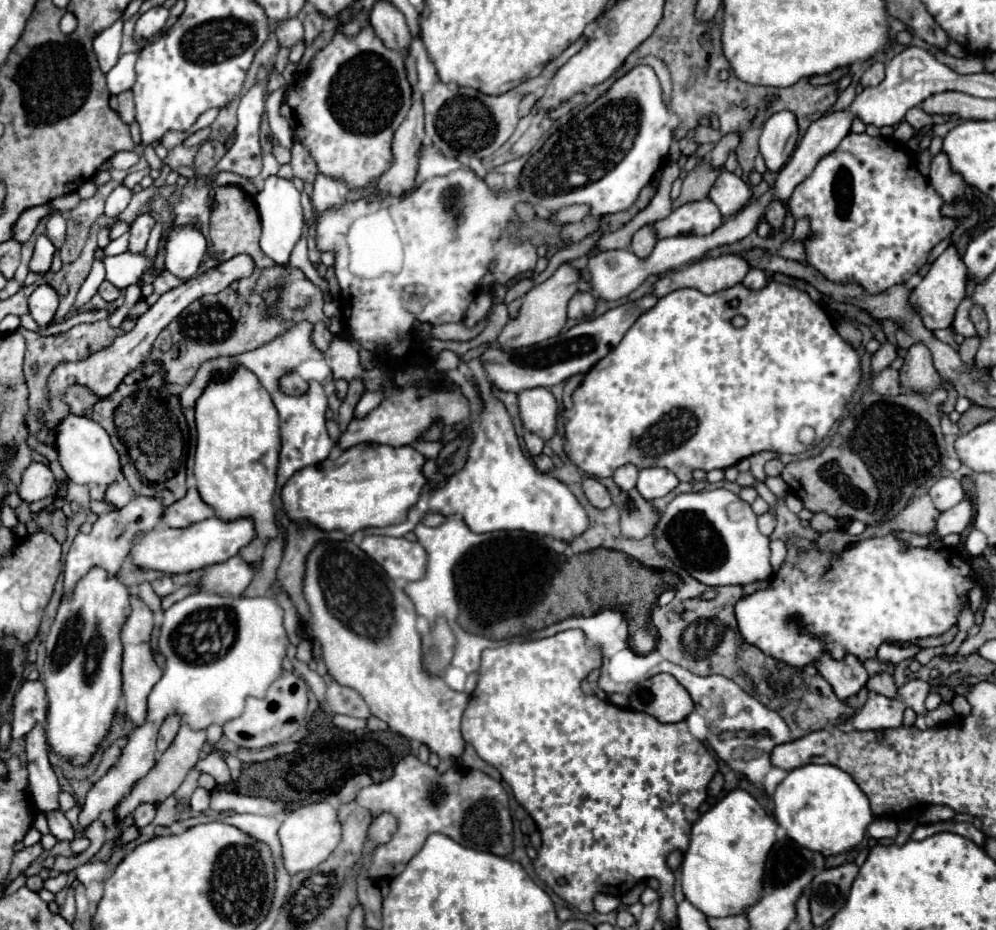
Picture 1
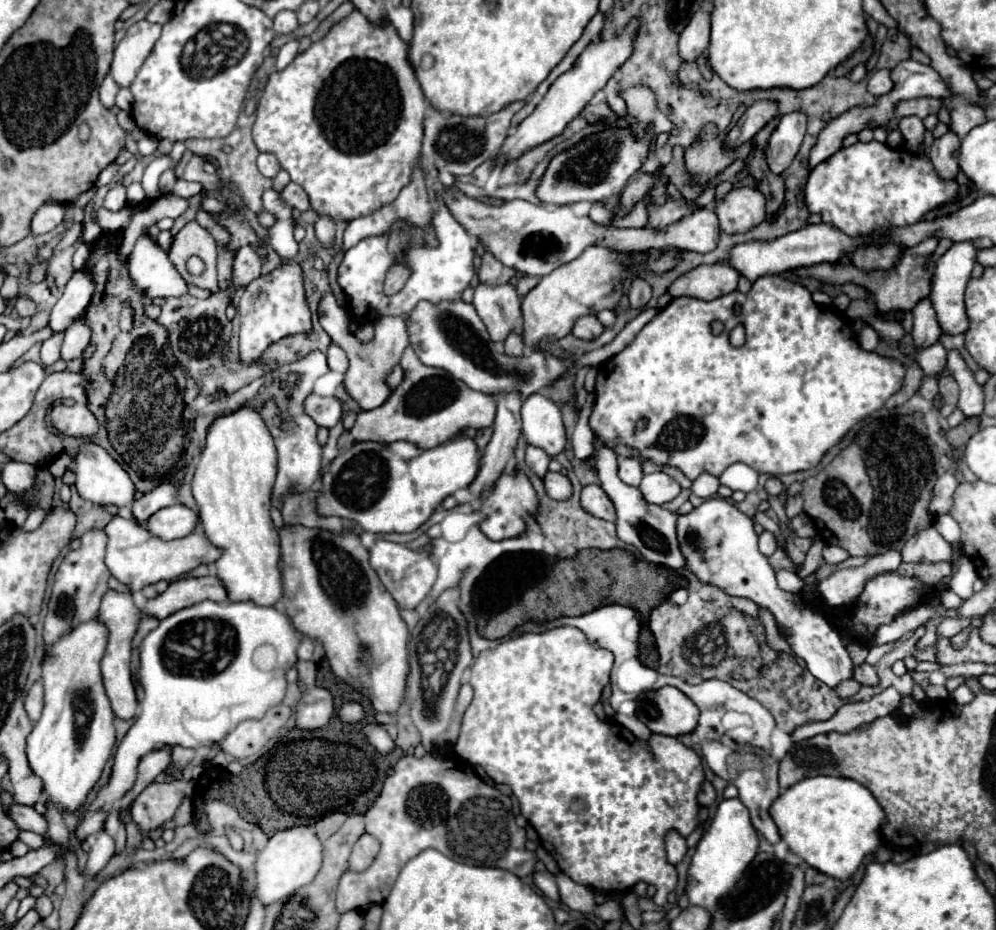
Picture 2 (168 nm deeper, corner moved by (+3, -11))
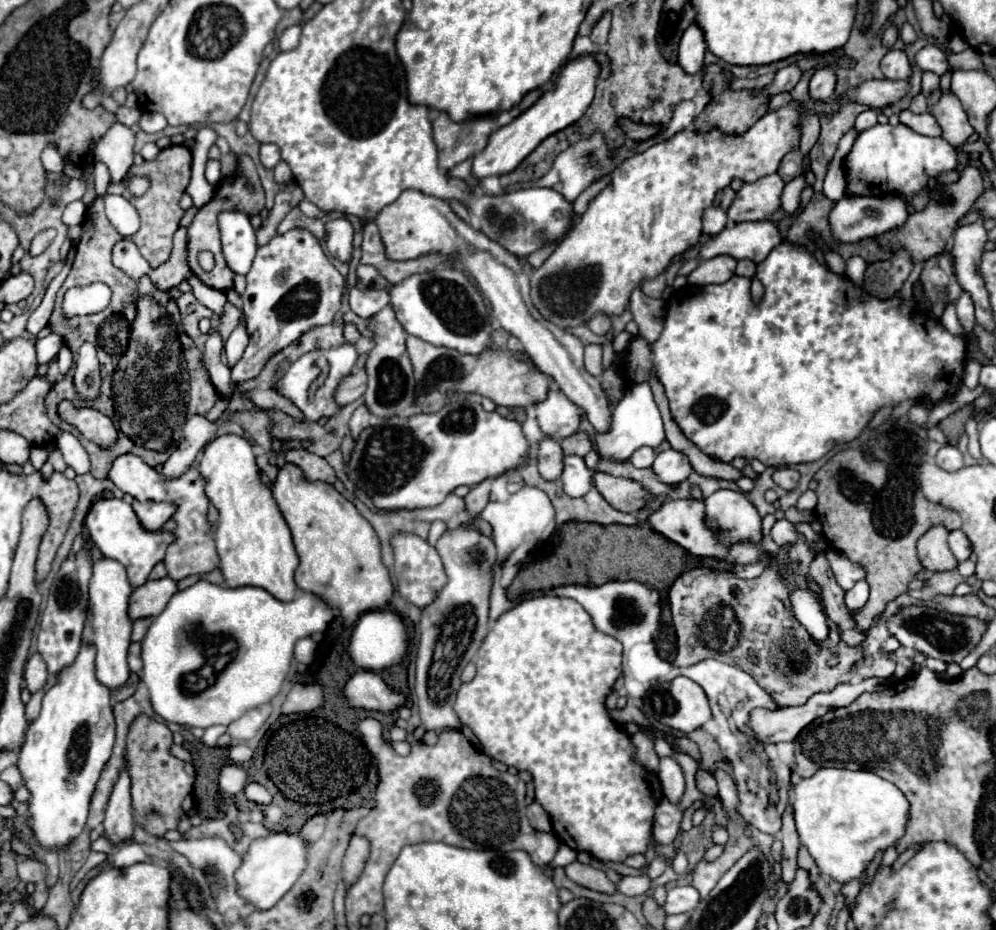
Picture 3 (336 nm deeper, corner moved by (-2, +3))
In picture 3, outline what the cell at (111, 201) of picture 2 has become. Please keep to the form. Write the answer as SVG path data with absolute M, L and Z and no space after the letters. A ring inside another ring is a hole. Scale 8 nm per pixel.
M120 122L112 124L112 128L96 142L94 148L94 160L104 162L108 166L114 182L124 180L126 172L132 166L132 156L134 156L134 132Z

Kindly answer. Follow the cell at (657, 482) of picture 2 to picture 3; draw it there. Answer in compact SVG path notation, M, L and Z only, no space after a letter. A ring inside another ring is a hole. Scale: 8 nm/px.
M668 448L664 452L658 452L658 456L652 464L652 470L660 478L660 482L676 486L690 476L692 466L690 466L688 456L684 456L684 452L676 452L676 450Z

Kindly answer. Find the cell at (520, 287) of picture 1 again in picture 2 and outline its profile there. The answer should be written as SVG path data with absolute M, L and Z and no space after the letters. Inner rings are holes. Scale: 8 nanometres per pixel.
M525 276L525 278L521 278L519 280L519 284L517 284L517 294L519 294L519 298L523 298L529 290L533 290L535 286L537 286L537 278L535 276Z

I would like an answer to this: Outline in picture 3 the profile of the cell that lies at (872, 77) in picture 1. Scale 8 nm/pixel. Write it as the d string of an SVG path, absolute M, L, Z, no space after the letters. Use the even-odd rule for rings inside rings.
M888 50L880 66L888 80L908 80L914 72L904 50Z

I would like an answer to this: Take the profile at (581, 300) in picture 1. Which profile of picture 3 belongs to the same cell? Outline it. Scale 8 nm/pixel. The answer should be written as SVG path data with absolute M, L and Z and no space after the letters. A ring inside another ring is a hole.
M598 314L598 316L594 316L594 318L588 322L588 328L590 328L594 334L604 336L604 334L608 334L608 330L612 328L612 322L610 322L610 318L608 318L608 316Z

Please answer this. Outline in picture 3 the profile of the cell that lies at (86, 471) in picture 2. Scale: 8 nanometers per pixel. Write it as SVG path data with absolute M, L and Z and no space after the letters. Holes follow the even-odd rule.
M124 454L118 456L108 472L108 478L126 494L134 496L136 500L152 500L152 502L172 502L176 504L176 512L172 516L172 520L176 522L176 528L172 530L172 534L176 536L174 542L168 546L166 556L164 556L164 564L168 570L168 576L172 580L182 580L186 576L200 576L200 574L208 574L214 568L218 568L220 556L216 552L214 546L214 528L208 522L206 514L208 514L208 496L204 492L206 488L206 480L200 476L198 468L188 468L188 472L184 472L184 476L176 478L176 480L164 480L160 476L160 472L152 466L148 466L142 458L134 456L134 454Z

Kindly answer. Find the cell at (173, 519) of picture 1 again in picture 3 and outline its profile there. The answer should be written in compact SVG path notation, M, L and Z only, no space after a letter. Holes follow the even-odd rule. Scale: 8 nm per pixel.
M132 502L132 508L144 530L158 530L166 520L172 518L176 506L168 502Z

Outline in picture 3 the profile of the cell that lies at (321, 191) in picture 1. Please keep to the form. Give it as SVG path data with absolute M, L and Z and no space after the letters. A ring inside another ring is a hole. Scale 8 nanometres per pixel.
M346 218L338 220L328 220L326 222L326 248L330 256L338 258L340 262L350 262L352 260L352 238L354 238L354 228Z

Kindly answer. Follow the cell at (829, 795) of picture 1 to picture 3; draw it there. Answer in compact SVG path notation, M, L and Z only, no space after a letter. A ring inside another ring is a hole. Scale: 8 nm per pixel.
M820 768L794 788L794 818L802 844L814 858L820 874L848 884L860 878L874 856L896 846L908 824L908 800L888 780L868 770Z

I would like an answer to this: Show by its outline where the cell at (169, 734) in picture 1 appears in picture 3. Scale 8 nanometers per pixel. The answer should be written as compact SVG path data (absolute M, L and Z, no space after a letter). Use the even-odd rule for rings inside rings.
M122 770L120 778L114 786L114 792L108 800L106 818L102 822L104 836L112 844L120 844L132 840L134 822L132 822L132 798L130 798L130 778L128 772Z

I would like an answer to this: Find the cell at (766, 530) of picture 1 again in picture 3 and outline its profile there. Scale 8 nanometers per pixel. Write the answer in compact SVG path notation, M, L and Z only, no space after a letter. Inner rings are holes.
M786 518L784 520L778 520L770 532L772 540L778 544L778 546L792 546L796 544L798 540L798 532L794 528L794 524L790 524Z

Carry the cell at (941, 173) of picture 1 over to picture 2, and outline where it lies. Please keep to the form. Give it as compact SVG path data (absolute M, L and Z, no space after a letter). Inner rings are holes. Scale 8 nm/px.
M947 132L945 136L941 136L939 140L933 142L931 148L931 164L935 166L935 172L939 174L941 180L955 180L959 166L957 166L957 158L953 156L953 152L959 148L959 138L955 132Z

